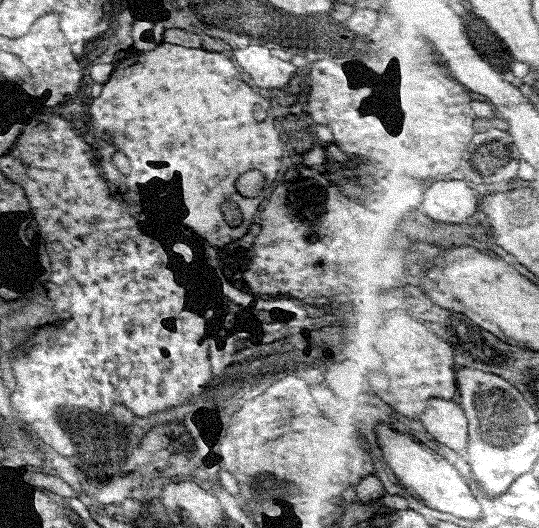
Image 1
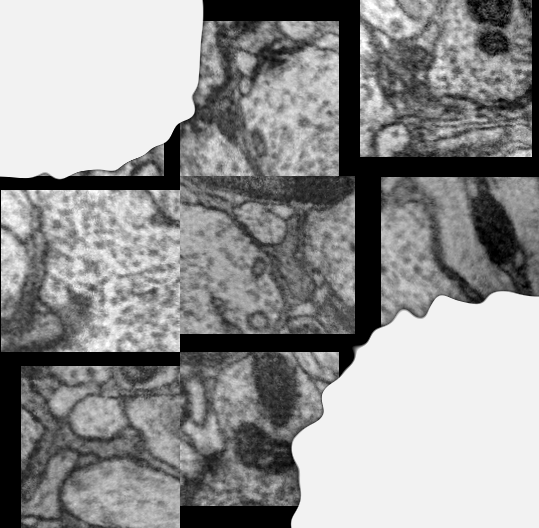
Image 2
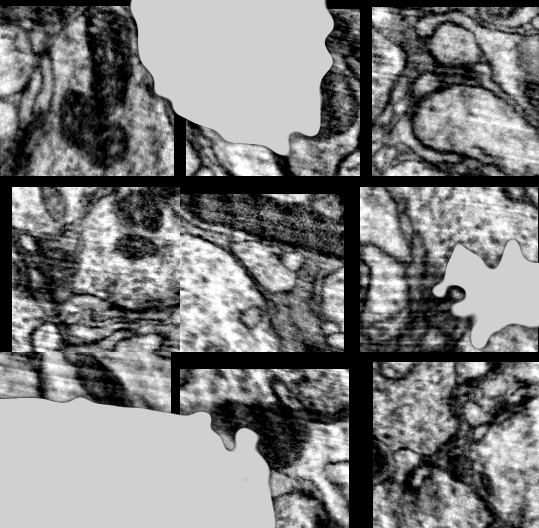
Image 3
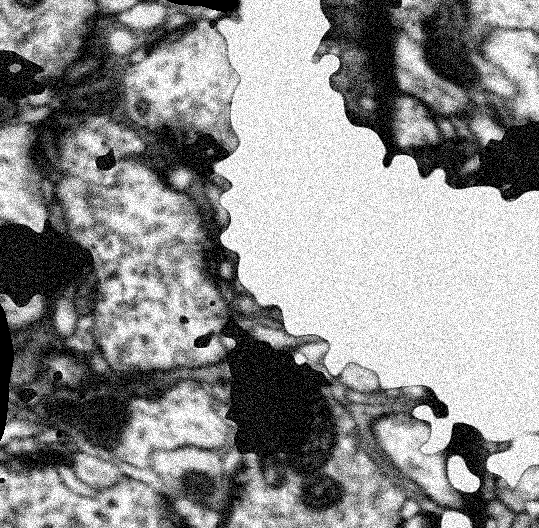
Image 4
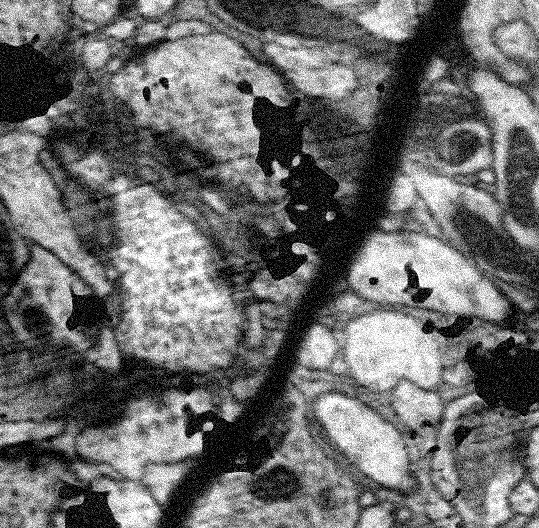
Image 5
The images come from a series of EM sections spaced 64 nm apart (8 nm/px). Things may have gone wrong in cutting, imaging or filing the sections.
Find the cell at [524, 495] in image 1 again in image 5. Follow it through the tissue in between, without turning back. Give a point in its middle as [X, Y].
[526, 500]

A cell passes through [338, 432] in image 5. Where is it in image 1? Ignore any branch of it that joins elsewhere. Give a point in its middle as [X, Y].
[427, 476]

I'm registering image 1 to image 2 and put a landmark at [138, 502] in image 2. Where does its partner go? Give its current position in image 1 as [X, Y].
[479, 289]

